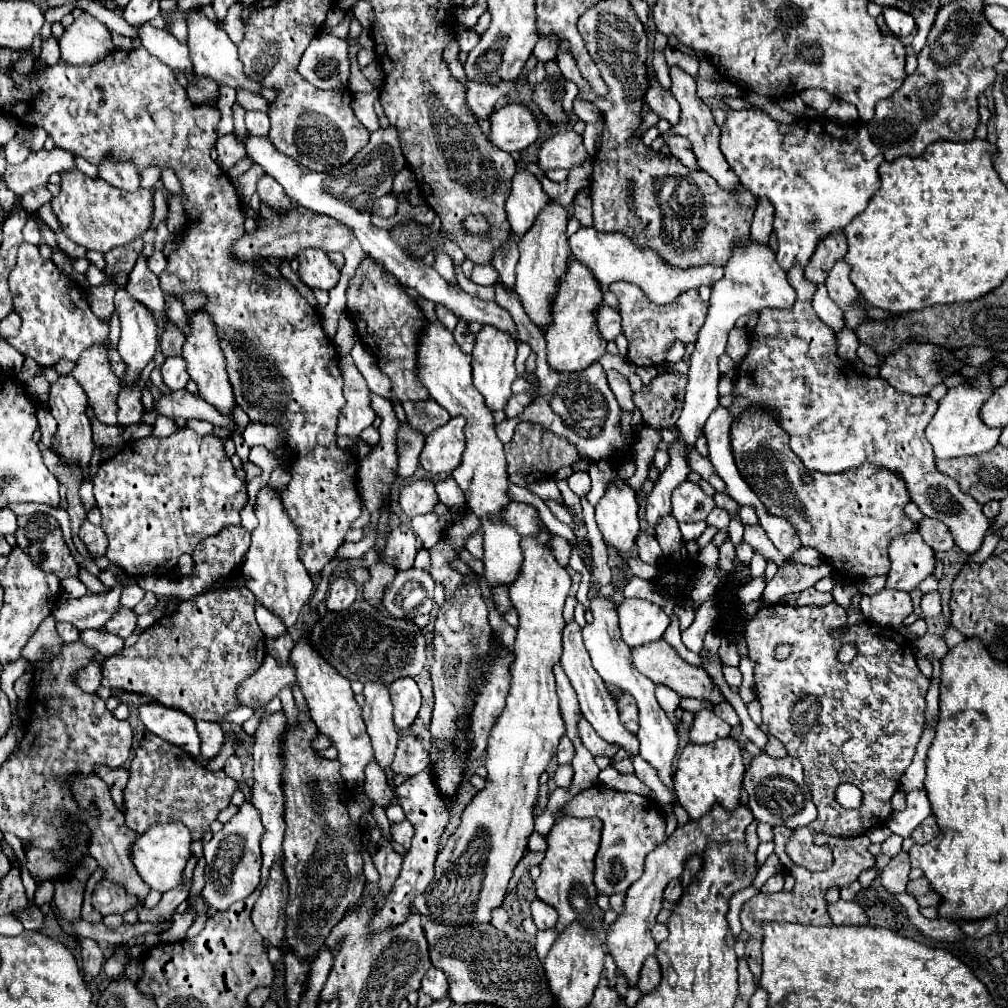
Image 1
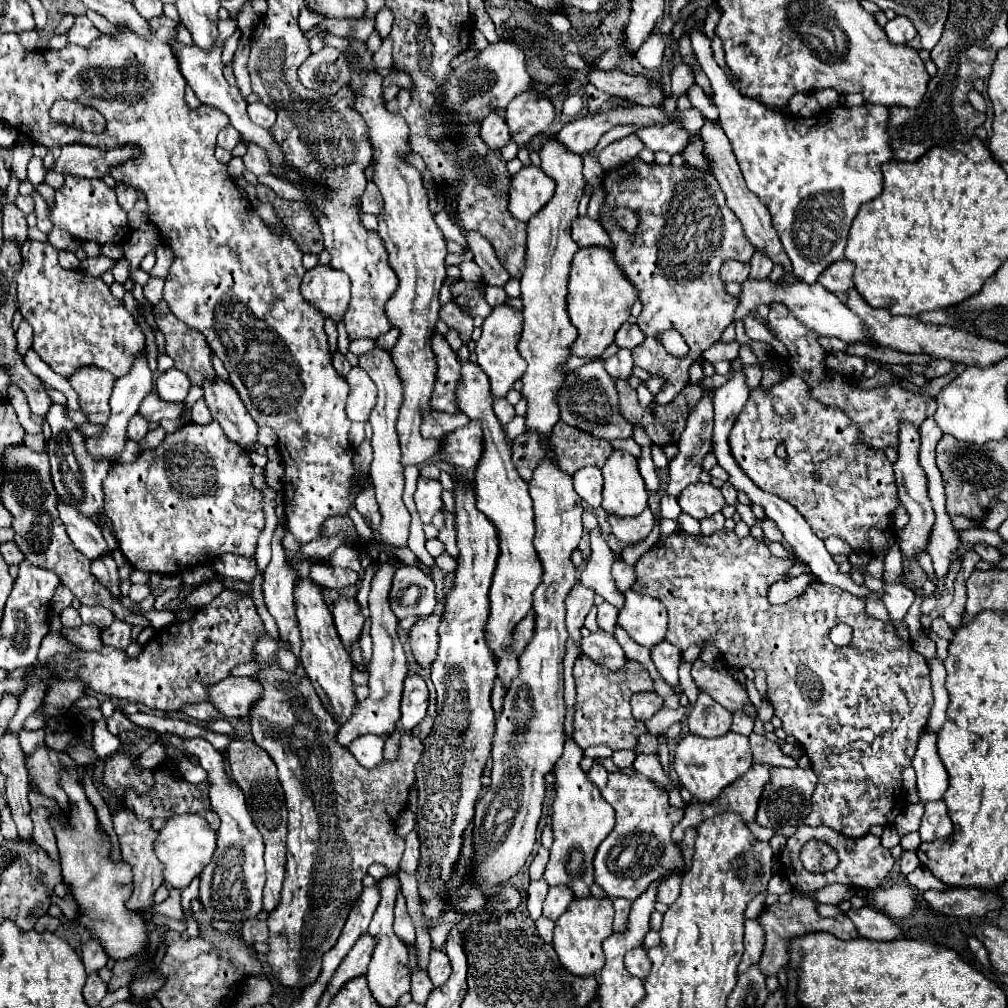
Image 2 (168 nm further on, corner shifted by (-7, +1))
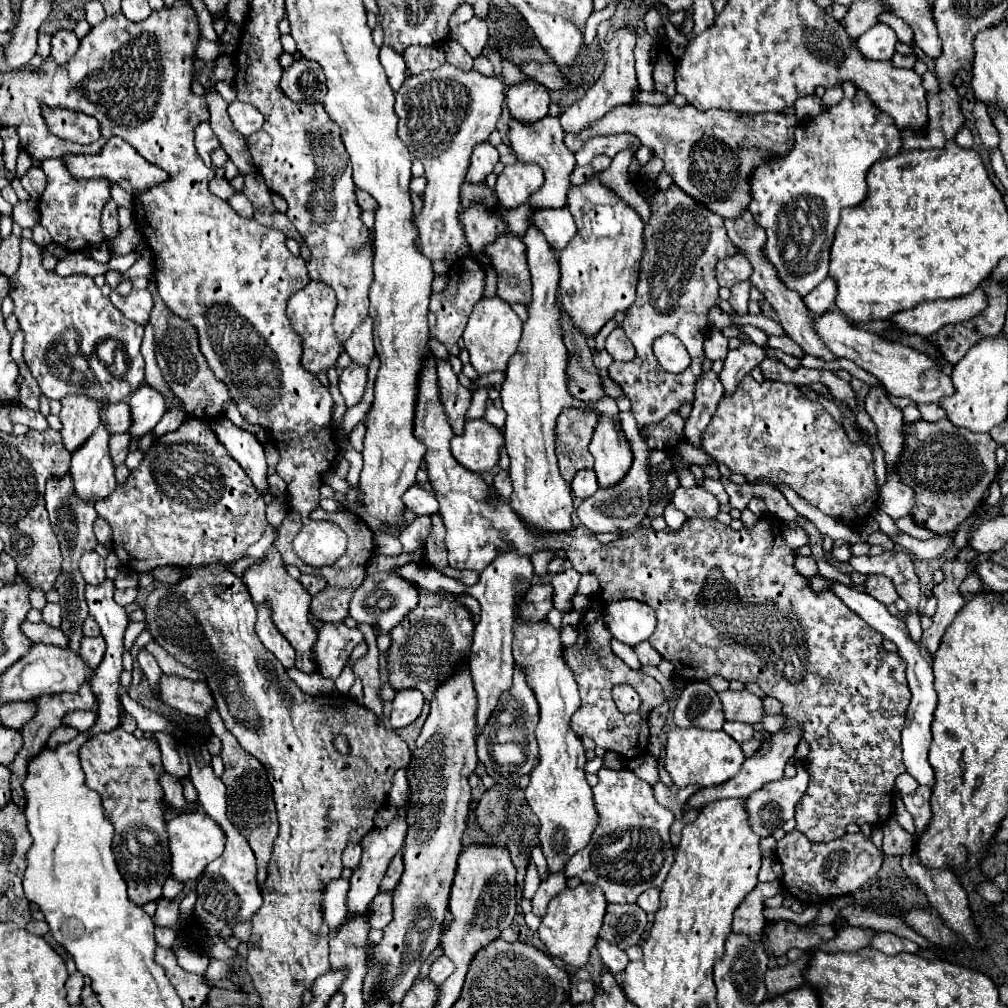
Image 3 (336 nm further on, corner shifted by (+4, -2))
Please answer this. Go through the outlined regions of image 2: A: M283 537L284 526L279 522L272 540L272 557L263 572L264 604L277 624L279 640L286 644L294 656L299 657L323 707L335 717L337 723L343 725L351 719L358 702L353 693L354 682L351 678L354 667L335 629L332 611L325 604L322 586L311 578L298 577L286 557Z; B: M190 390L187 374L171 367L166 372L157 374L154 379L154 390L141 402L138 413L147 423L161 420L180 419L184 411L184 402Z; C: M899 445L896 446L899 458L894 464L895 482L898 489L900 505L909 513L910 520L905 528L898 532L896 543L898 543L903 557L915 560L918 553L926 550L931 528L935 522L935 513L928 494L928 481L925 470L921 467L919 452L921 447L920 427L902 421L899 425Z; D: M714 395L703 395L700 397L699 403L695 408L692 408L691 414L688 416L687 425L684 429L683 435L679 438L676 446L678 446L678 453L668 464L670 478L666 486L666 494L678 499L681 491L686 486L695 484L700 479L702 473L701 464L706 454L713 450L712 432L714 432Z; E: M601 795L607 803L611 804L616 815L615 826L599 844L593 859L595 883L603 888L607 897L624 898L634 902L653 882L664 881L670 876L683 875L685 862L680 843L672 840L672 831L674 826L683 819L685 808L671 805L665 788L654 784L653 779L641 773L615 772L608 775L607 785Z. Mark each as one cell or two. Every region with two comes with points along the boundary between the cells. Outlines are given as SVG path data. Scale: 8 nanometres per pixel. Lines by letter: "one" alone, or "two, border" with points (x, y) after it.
A: two, border (298, 577), (294, 583), (292, 595), (294, 615), (301, 641), (299, 656)
B: two, border (154, 390), (158, 397), (165, 402), (182, 403)
C: one
D: one
E: one

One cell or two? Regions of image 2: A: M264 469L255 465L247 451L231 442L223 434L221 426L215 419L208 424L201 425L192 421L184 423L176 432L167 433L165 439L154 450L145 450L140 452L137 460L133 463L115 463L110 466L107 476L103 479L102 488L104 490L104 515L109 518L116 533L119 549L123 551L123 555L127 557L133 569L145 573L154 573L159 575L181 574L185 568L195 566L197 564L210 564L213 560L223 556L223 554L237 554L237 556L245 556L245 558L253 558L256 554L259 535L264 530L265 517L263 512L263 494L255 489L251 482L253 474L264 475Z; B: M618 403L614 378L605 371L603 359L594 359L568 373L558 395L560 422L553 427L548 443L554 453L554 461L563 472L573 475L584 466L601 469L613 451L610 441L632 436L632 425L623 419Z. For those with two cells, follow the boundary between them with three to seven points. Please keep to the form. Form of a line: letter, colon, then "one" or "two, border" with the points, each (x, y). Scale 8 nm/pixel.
A: one
B: two, border (560, 421), (577, 427), (580, 430), (599, 435), (609, 441)

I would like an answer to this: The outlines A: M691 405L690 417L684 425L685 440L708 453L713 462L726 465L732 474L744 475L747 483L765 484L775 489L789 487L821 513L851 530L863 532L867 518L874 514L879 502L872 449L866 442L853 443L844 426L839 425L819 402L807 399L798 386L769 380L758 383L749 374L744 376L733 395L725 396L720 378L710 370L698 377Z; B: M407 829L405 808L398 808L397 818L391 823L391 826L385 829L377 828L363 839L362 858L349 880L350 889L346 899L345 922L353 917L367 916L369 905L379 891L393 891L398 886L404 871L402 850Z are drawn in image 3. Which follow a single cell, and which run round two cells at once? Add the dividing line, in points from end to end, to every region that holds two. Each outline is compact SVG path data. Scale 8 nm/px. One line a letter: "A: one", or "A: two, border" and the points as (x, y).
A: two, border (724, 395), (715, 408), (715, 413), (711, 420), (703, 430), (700, 443), (701, 448)
B: two, border (401, 850), (398, 850), (387, 864), (387, 869), (379, 882), (379, 890)

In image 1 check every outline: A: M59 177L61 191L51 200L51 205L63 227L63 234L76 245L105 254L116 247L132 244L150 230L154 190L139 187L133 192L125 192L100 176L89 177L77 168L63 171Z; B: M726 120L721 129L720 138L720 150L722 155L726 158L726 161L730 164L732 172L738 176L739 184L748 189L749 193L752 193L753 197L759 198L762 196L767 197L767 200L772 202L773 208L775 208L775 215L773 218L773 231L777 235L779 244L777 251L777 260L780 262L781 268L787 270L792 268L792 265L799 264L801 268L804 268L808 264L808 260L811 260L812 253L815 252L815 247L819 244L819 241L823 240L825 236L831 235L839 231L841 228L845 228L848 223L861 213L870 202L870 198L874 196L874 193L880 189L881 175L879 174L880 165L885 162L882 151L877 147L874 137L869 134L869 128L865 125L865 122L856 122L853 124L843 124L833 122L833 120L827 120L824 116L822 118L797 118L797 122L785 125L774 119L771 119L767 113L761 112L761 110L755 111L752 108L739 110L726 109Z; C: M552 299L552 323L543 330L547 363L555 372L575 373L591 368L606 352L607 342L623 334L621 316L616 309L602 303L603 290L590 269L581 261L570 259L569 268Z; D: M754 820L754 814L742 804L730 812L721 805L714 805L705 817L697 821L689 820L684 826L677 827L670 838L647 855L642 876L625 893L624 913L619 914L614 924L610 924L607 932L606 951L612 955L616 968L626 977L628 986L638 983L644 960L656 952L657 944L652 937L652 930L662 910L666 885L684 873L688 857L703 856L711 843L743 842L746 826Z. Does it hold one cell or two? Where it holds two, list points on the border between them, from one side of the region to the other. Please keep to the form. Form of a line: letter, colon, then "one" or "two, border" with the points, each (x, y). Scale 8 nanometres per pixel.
A: one
B: one
C: two, border (603, 304), (592, 316), (597, 331), (606, 342)
D: one

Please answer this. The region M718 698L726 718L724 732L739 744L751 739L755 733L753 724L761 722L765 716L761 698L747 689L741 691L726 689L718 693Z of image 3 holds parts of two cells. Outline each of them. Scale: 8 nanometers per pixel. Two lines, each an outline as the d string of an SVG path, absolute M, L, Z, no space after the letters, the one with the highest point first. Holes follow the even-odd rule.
M726 689L718 693L718 698L720 698L726 721L753 725L761 722L762 717L765 716L761 698L748 692L747 689L741 691Z
M726 721L723 725L723 730L725 733L733 737L737 743L741 744L743 741L751 739L755 733L753 725L749 723L741 723L738 721Z

